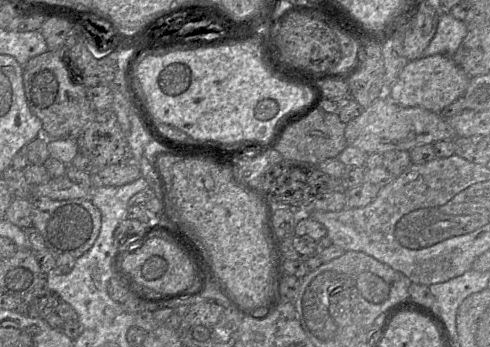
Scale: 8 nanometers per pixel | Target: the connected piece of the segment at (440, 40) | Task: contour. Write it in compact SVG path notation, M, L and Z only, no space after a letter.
M451 13L440 16L436 32L429 45L424 50L422 57L435 54L453 56L462 40L466 36L468 25L466 22L456 19Z

